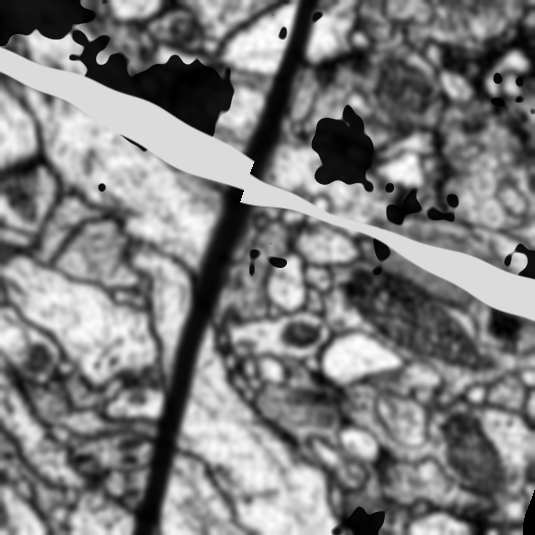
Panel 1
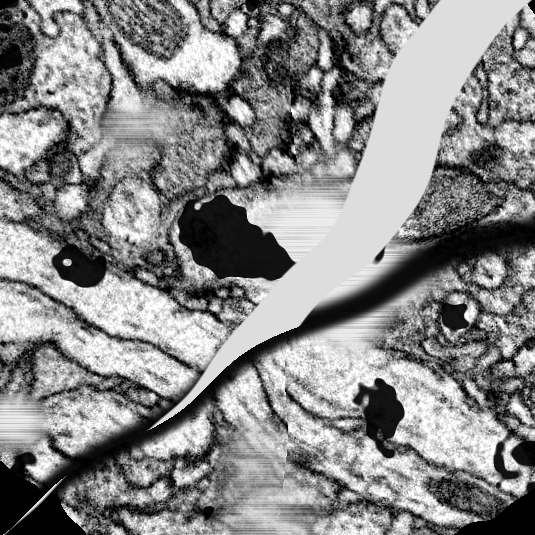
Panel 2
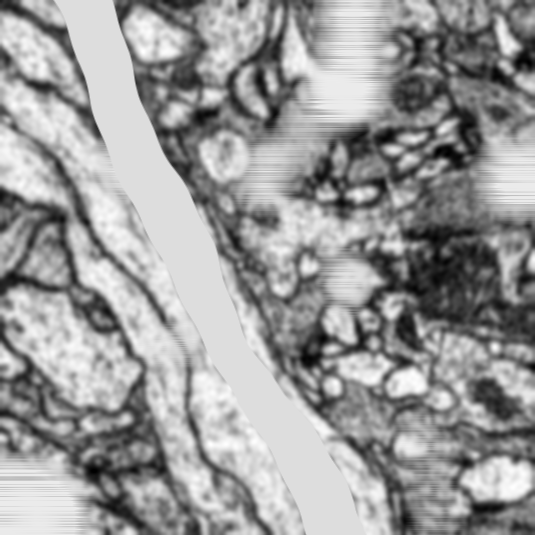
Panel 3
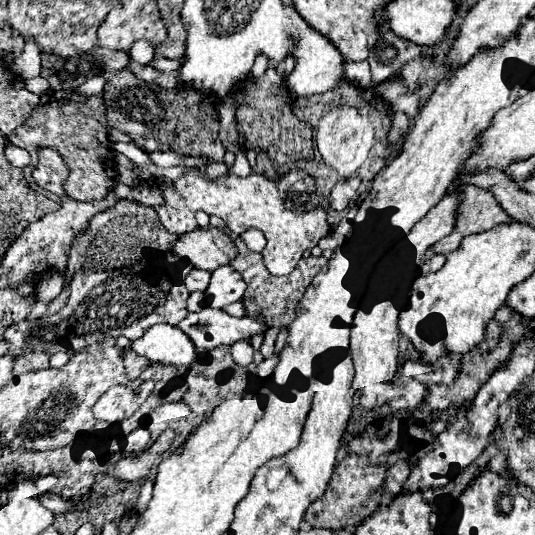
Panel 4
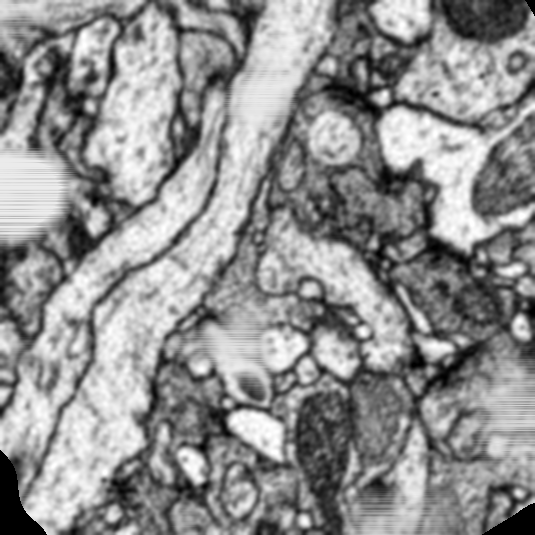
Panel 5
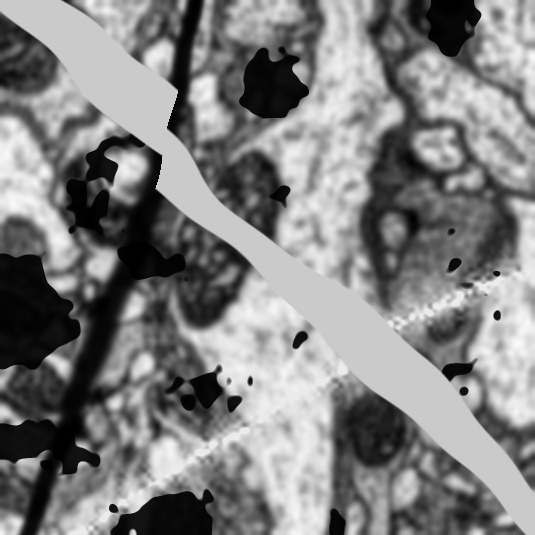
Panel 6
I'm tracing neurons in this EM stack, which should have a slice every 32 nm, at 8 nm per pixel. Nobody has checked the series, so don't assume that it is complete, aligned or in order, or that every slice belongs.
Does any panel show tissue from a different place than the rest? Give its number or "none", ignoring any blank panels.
6

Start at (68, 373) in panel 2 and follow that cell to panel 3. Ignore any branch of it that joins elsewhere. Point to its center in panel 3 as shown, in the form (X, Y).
(49, 261)

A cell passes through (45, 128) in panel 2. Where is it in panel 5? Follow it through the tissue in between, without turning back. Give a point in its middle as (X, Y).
(400, 10)

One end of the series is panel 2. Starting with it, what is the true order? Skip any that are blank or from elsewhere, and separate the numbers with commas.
2, 3, 4, 5, 1

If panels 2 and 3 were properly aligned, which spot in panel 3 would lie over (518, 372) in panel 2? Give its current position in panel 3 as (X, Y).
(437, 517)

